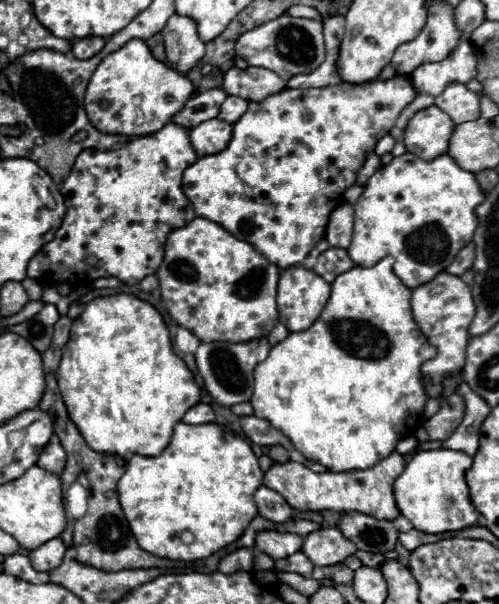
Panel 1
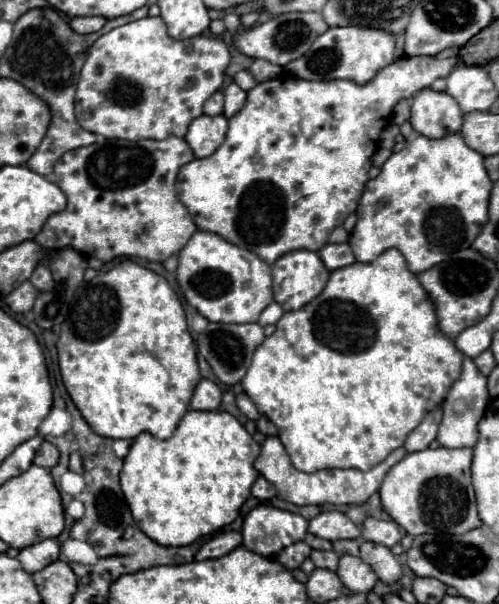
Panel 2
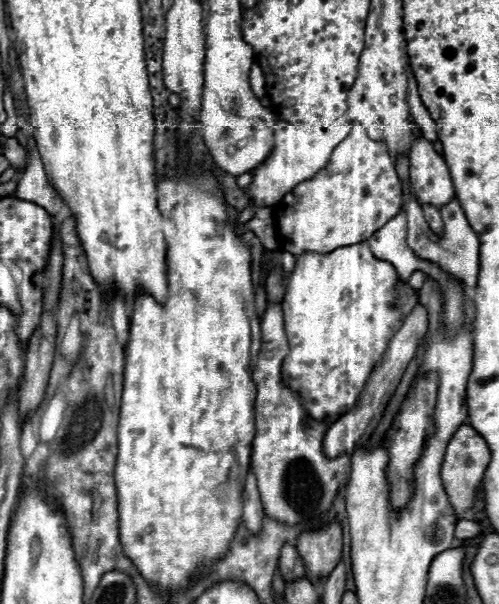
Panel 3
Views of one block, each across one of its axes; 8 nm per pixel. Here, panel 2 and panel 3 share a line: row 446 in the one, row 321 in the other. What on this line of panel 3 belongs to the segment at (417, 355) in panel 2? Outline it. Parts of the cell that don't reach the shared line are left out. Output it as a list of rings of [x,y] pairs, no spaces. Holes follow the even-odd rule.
[[[366,242],[336,248],[330,254],[306,252],[298,256],[296,270],[288,278],[284,306],[284,328],[290,342],[290,354],[284,358],[284,378],[288,386],[304,398],[304,408],[314,418],[332,418],[348,412],[356,400],[368,374],[380,362],[392,334],[396,334],[400,312],[396,310],[396,268],[372,254]]]

